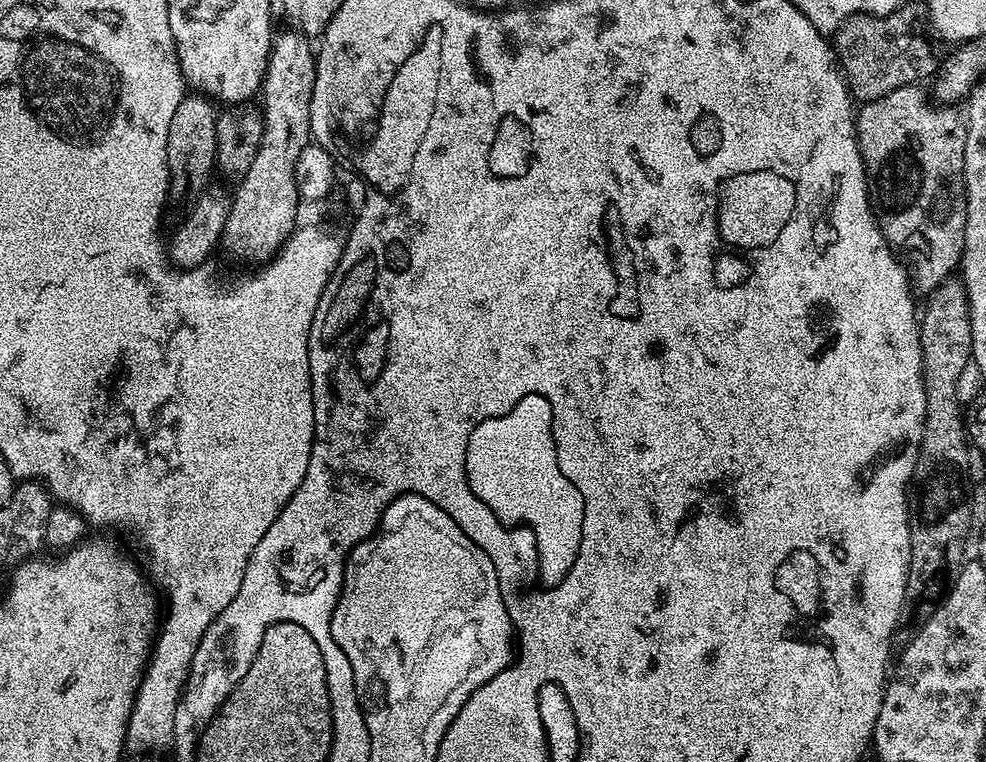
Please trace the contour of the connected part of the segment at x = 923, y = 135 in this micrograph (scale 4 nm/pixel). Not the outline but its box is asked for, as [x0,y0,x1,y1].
[856,83,966,294]

